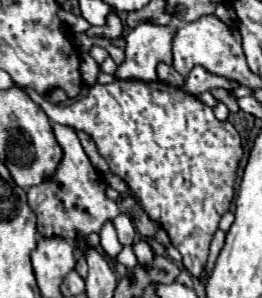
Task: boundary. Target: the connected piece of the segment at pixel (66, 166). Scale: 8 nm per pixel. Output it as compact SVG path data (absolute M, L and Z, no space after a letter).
M53 125L53 133L57 143L63 149L63 159L55 171L53 177L45 179L39 187L31 187L27 191L29 207L37 215L37 231L45 237L65 237L71 241L77 241L79 235L89 235L89 233L99 233L101 225L111 219L121 215L121 209L115 201L111 201L105 195L105 179L101 181L101 173L97 177L97 169L91 165L89 157L85 155L77 131L67 125Z

